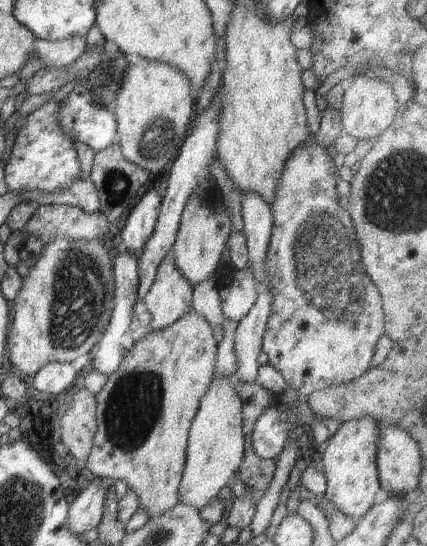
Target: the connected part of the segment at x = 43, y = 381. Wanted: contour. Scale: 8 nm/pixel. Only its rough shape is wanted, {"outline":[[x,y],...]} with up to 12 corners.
{"outline":[[49,363],[31,379],[31,387],[59,395],[72,387],[72,363]]}

